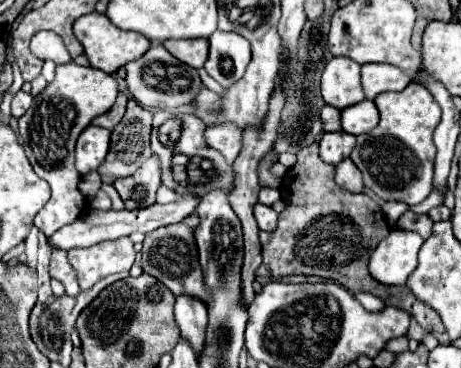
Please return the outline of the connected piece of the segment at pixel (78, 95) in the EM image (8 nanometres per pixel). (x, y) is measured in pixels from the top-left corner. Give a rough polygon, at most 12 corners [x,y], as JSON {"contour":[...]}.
{"contour":[[71,61],[19,119],[51,187],[47,237],[85,209],[75,139],[115,103],[113,75]]}

